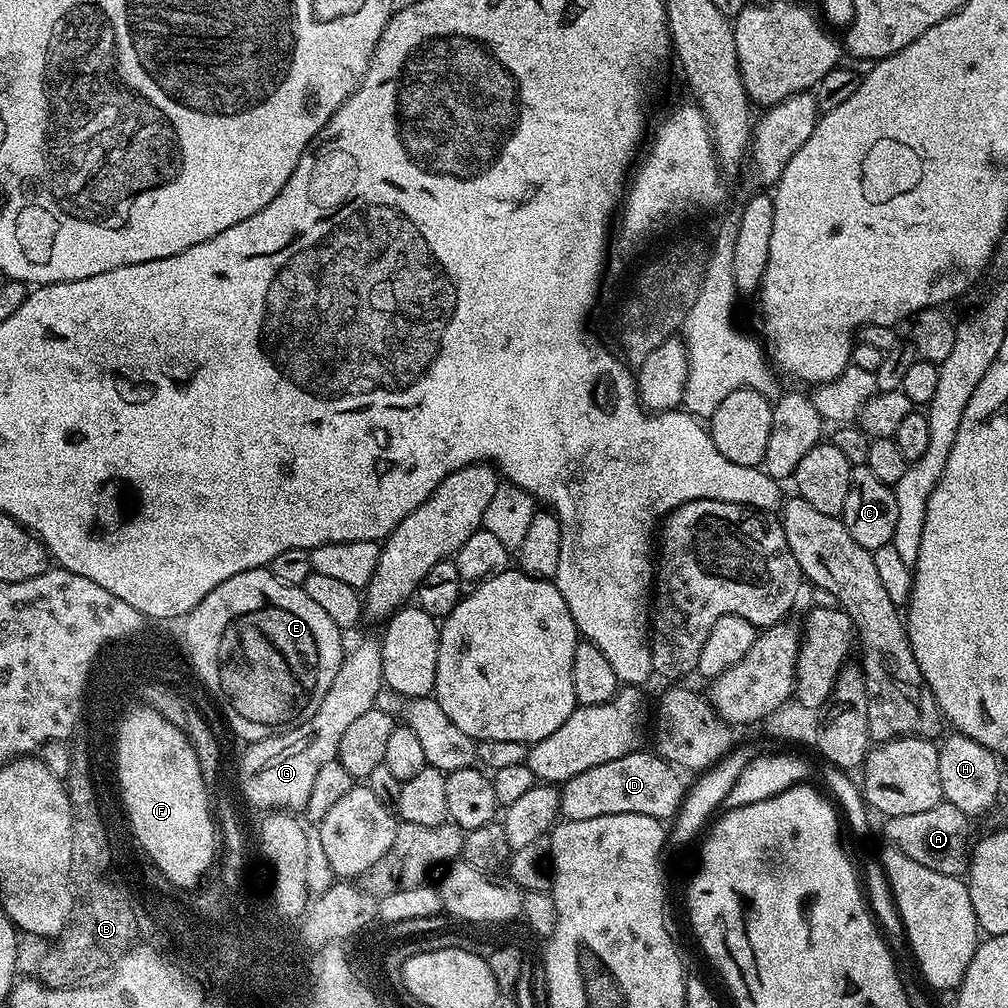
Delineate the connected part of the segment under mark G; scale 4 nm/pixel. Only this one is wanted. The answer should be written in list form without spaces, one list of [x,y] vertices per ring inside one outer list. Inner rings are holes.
[[[379,639],[364,640],[347,649],[338,674],[326,690],[320,709],[309,720],[289,732],[254,740],[240,756],[240,792],[256,808],[263,810],[303,810],[310,798],[318,769],[336,759],[338,742],[351,724],[366,710],[377,707],[380,688],[385,687],[382,674],[382,650]]]

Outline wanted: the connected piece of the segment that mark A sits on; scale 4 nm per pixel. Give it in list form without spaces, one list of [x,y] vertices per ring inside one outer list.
[[[942,802],[918,814],[889,816],[883,823],[887,843],[893,848],[902,850],[902,854],[914,858],[914,862],[922,862],[922,866],[938,870],[938,874],[947,876],[963,877],[967,873],[970,863],[970,839],[968,840],[970,817],[962,814],[958,806]]]

